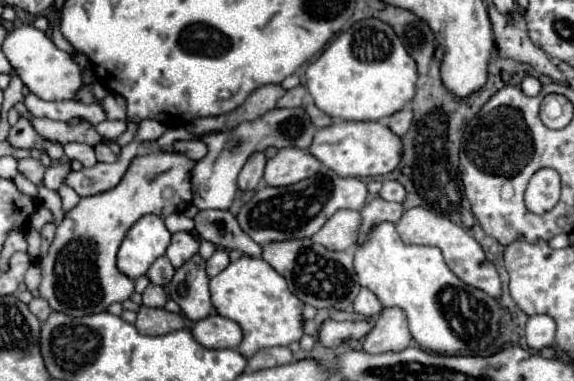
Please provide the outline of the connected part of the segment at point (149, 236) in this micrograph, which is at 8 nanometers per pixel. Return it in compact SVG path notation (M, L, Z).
M147 214L133 224L133 228L123 238L117 254L117 268L131 280L143 276L149 266L165 254L171 242L171 232L167 230L163 218Z

